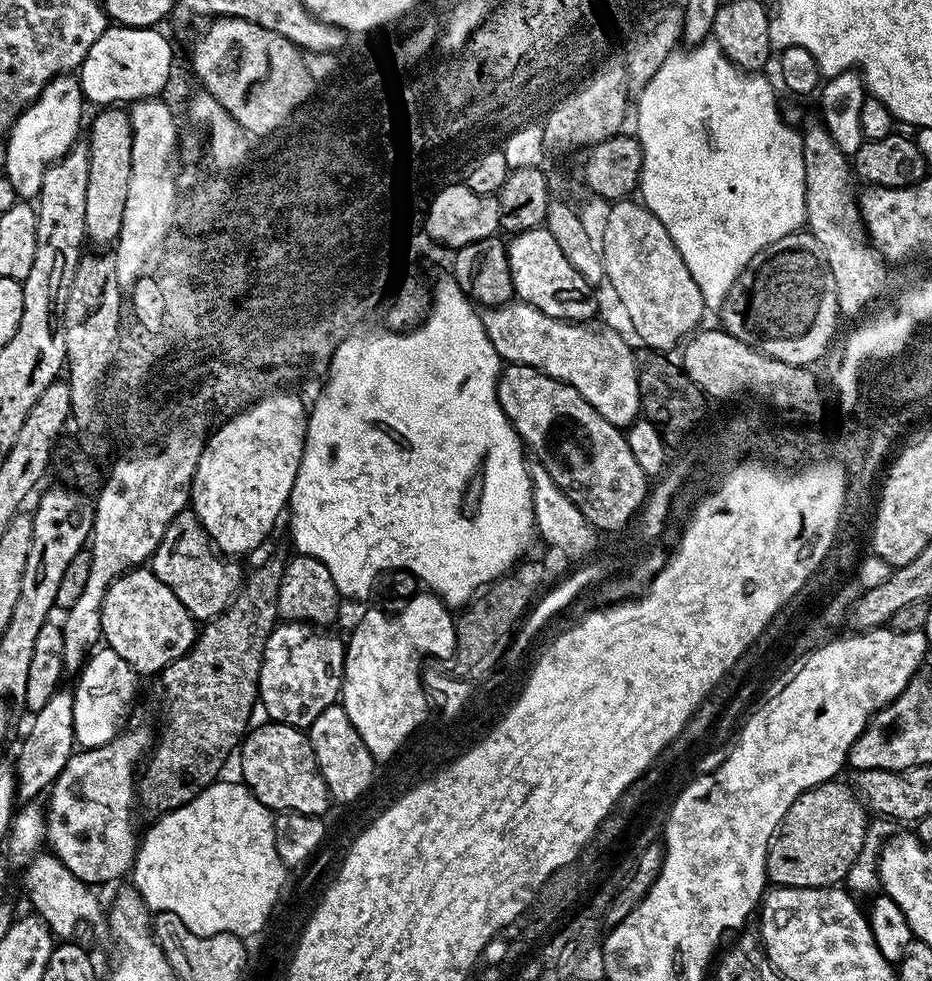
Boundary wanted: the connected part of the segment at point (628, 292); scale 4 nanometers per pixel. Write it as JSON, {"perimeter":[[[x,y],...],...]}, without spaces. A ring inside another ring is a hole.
{"perimeter":[[[632,198],[615,201],[609,208],[604,244],[602,240],[607,287],[616,291],[637,338],[644,343],[641,345],[669,350],[701,327],[700,319],[706,315],[702,290],[686,270],[686,262],[682,262],[666,226],[650,209]]]}

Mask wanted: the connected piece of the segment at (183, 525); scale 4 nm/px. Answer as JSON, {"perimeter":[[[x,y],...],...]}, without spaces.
{"perimeter":[[[191,510],[178,513],[170,526],[166,526],[166,534],[162,534],[162,542],[158,542],[150,561],[158,582],[166,582],[166,586],[174,590],[174,598],[186,606],[197,622],[213,620],[228,609],[228,603],[242,587],[242,572],[240,576],[240,568],[236,564],[239,563],[235,559],[218,551],[202,522]]]}

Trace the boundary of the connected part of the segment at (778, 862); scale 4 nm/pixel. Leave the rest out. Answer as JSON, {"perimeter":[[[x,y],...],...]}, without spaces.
{"perimeter":[[[839,779],[827,780],[824,784],[806,790],[784,815],[767,854],[767,874],[773,885],[785,888],[826,888],[845,881],[847,872],[863,850],[870,818],[851,783],[840,783]]]}

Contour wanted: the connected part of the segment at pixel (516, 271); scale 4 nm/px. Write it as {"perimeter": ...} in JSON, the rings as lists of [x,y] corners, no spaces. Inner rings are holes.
{"perimeter":[[[541,226],[534,230],[517,232],[507,241],[506,247],[512,275],[512,291],[523,303],[542,310],[542,314],[555,320],[588,322],[595,317],[592,316],[596,312],[596,296],[592,293],[595,292],[593,285],[588,284],[586,278],[582,278],[582,274],[570,264],[570,258],[562,254],[558,242],[554,242],[554,234],[550,234],[547,227]]]}

